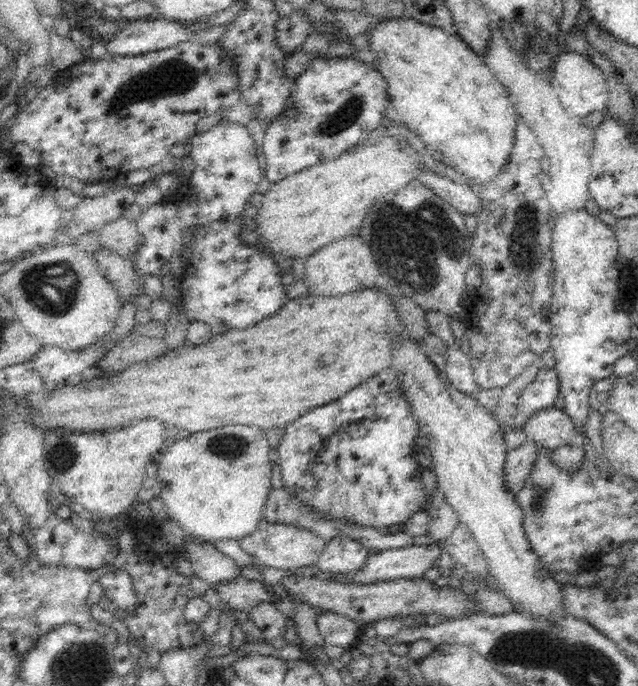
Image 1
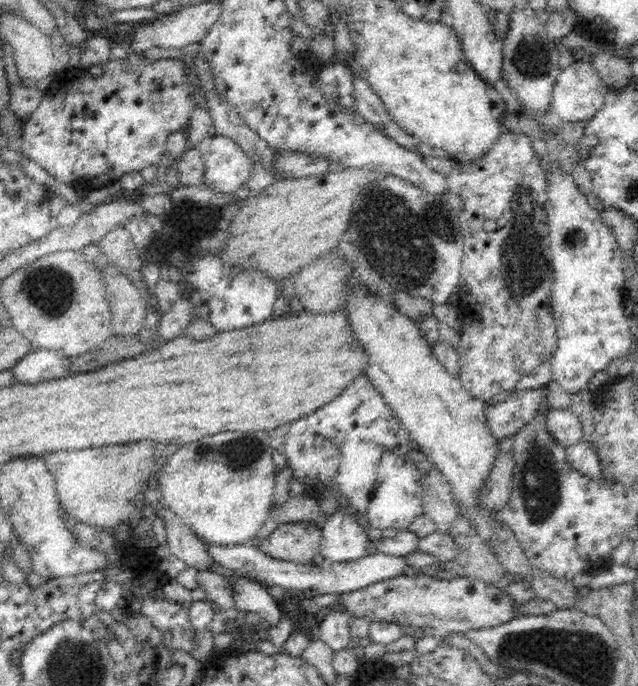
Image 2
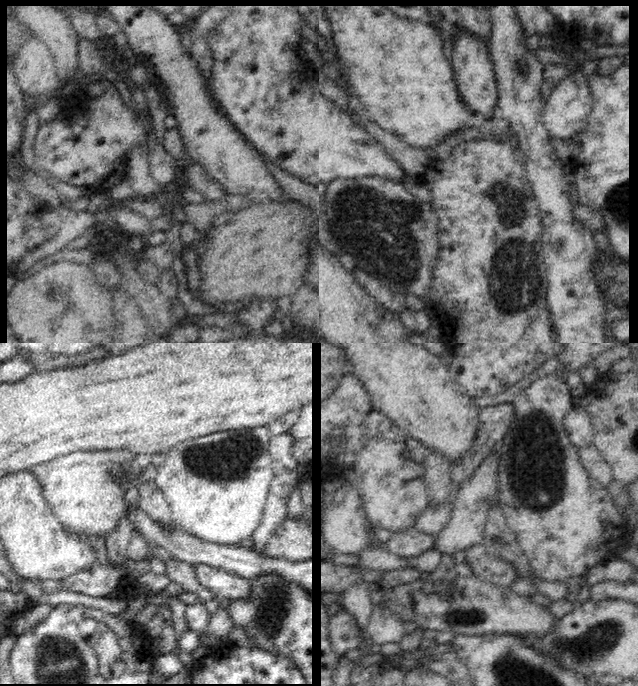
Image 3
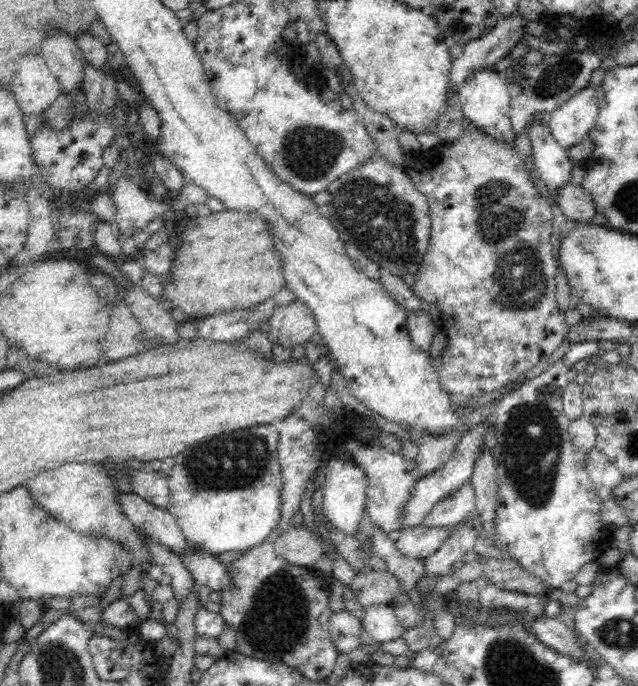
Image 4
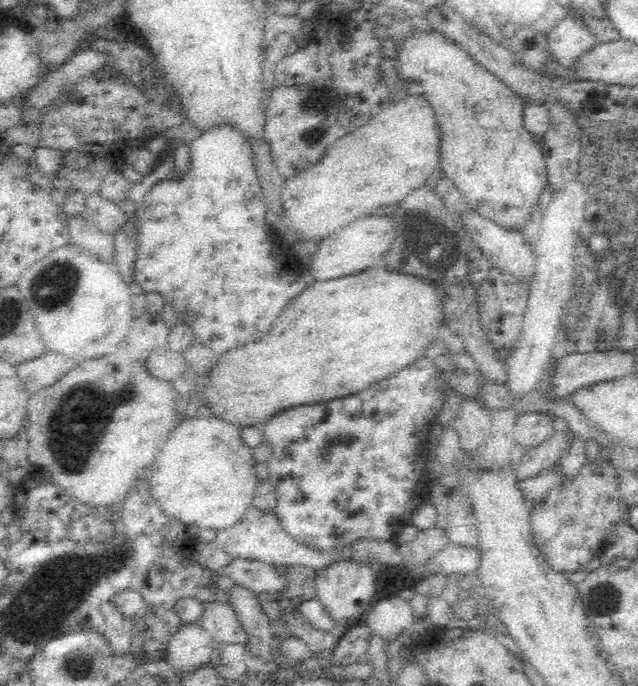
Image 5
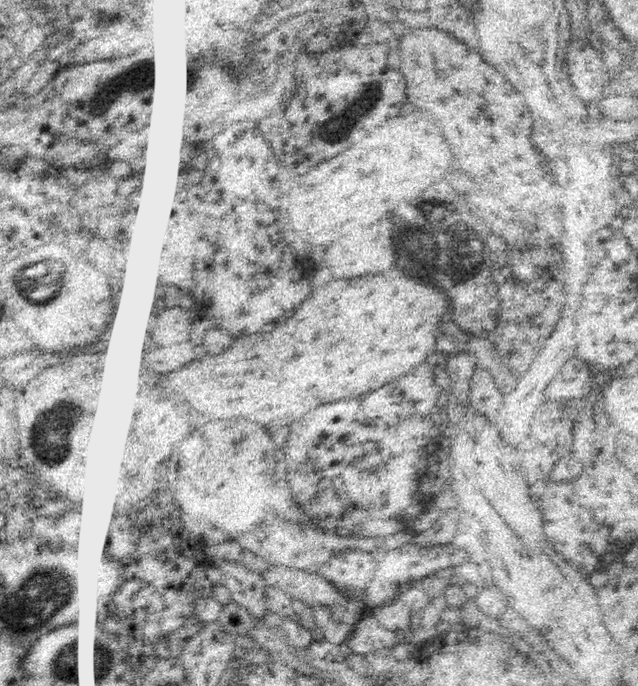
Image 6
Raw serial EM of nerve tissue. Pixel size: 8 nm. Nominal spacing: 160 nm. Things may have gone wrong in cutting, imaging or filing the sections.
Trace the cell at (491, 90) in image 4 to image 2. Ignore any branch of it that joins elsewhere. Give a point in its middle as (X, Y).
(468, 18)

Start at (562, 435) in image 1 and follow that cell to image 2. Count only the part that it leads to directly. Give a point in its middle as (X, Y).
(563, 425)

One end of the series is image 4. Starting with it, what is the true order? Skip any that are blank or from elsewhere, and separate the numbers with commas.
4, 3, 2, 1, 6, 5

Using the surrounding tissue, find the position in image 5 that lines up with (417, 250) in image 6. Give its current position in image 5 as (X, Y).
(406, 249)

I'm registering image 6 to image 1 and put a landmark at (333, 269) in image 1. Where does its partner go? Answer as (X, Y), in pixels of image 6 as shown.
(345, 270)

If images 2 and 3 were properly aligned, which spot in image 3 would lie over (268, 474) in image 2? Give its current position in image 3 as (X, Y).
(260, 471)

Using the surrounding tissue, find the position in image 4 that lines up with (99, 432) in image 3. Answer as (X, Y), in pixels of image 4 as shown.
(107, 435)

